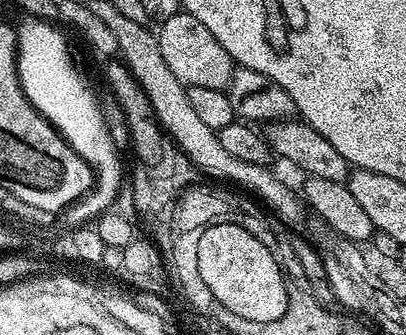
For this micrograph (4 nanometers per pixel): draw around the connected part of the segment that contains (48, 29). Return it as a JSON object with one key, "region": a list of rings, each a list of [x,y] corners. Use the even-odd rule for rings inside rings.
{"region":[[[27,17],[26,23],[17,27],[18,35],[18,81],[26,99],[58,129],[66,143],[87,162],[95,175],[102,178],[102,183],[93,183],[98,198],[90,206],[82,206],[82,214],[74,210],[66,218],[66,228],[85,227],[93,223],[103,211],[110,208],[123,181],[122,170],[118,167],[118,150],[114,147],[114,138],[106,127],[106,118],[86,83],[80,67],[70,55],[70,46],[66,38],[49,21]]]}

